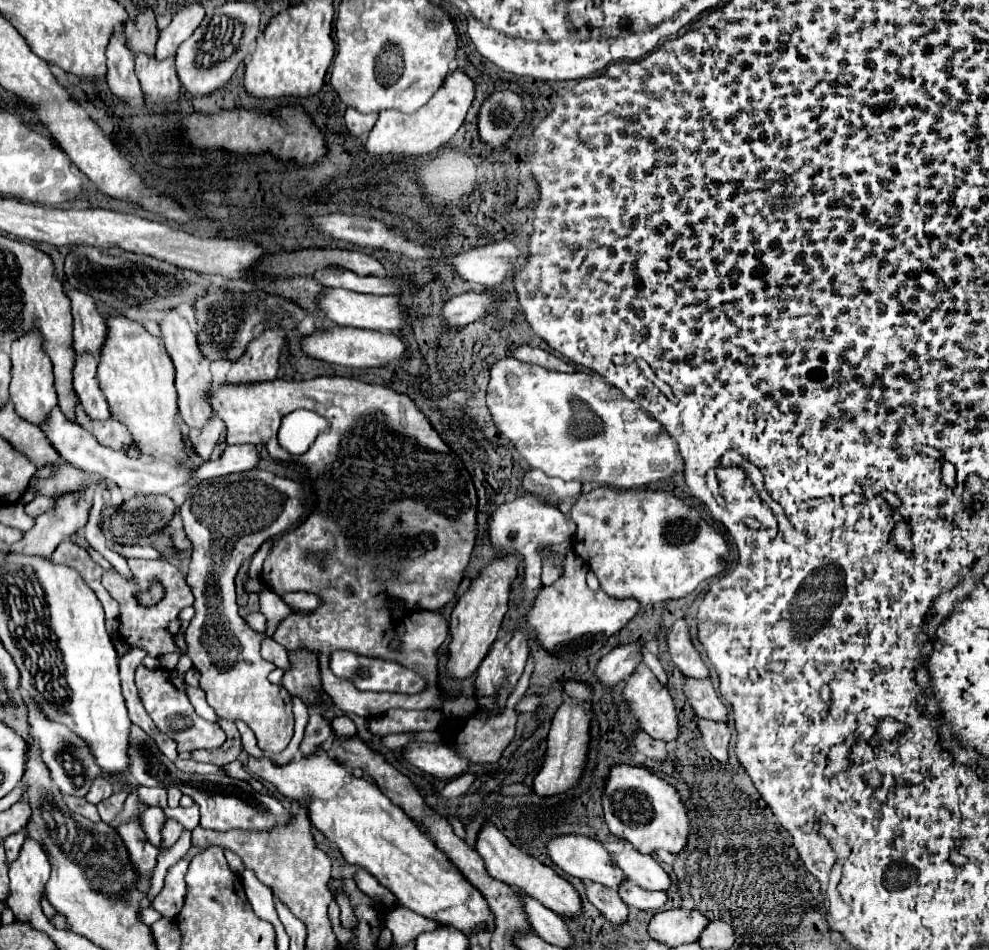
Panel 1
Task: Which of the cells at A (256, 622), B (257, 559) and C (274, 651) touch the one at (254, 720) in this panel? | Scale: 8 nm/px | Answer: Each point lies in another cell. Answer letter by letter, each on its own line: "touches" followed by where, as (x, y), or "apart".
A: touches (250, 626)
B: touches (256, 550)
C: touches (260, 652)

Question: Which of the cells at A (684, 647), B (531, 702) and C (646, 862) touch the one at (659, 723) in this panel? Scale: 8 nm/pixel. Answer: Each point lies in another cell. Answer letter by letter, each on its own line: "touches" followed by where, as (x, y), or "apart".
A: apart
B: apart
C: apart

